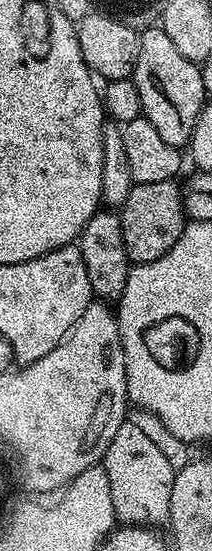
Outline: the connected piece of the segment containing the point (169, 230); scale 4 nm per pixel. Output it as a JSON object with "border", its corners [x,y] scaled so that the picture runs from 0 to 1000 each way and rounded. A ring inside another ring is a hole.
{"border":[[[745,327],[745,334],[646,330],[627,336],[613,356],[594,356],[580,374],[561,376],[557,387],[608,477],[745,472],[745,465],[783,465],[783,457],[821,450],[821,436],[858,428],[877,408],[854,332],[830,327]]]}

